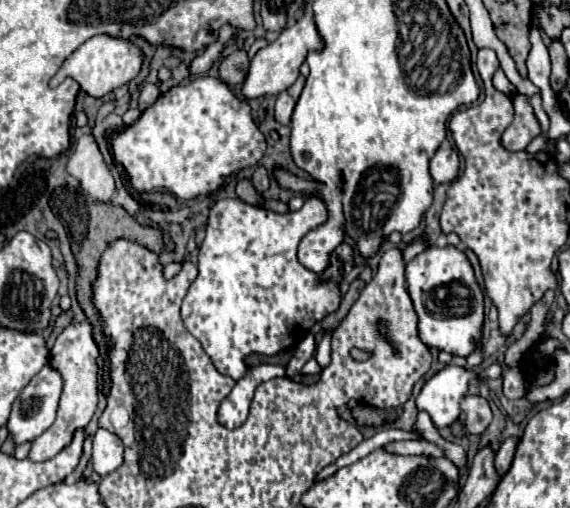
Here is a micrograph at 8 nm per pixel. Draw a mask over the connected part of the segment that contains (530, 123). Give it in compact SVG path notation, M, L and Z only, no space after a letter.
M524 94L514 96L514 120L502 134L502 146L510 152L524 150L532 138L540 134L540 124L532 112L530 98Z

